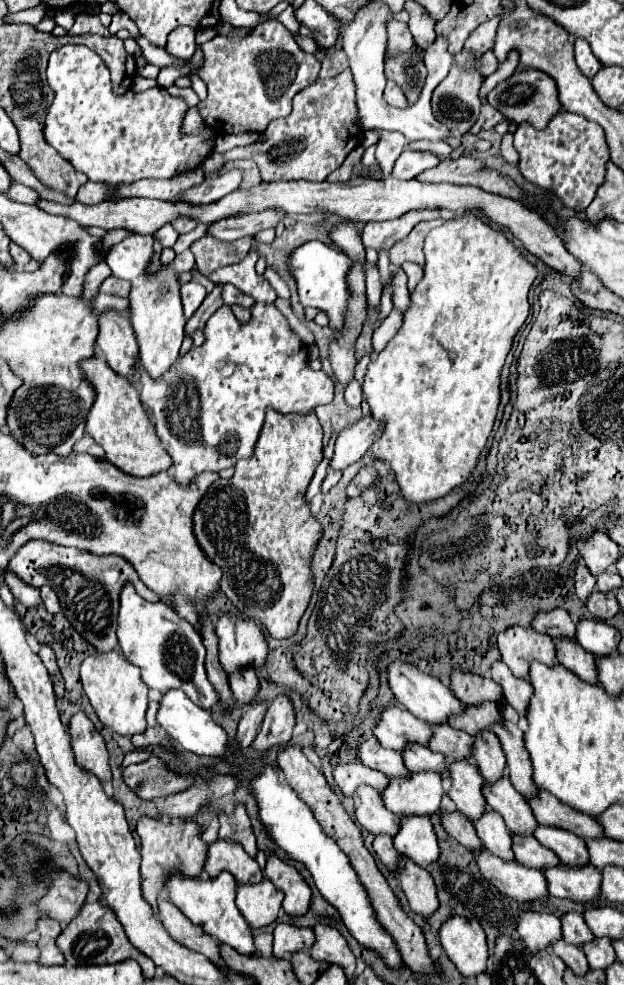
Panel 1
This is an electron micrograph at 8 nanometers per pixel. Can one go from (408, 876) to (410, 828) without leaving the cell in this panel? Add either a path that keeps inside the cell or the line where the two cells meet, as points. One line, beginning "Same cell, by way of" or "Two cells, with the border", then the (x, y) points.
Two cells, with the border (401, 856), (411, 858), (411, 860), (415, 861), (415, 864), (419, 864), (419, 866), (423, 866), (423, 868), (429, 869)

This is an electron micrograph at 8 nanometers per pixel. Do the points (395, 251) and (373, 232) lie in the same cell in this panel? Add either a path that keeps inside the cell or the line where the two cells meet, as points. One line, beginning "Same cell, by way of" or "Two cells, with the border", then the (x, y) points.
Two cells, with the border (389, 251), (389, 248), (396, 241), (407, 237), (408, 233), (411, 233), (411, 230), (419, 222), (438, 220), (440, 217)

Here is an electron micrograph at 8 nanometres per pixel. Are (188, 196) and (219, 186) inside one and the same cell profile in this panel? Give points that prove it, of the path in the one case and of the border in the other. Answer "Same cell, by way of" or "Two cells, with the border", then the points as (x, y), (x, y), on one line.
Same cell, by way of (206, 184)

